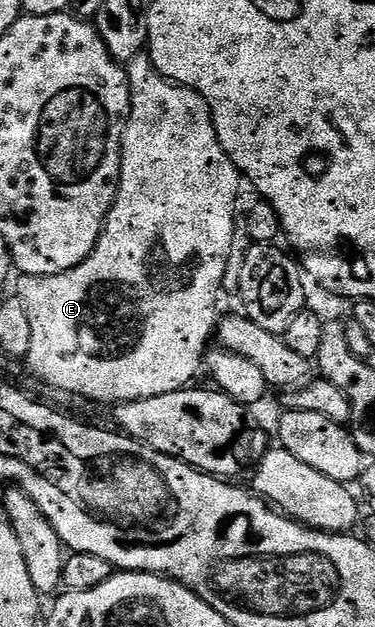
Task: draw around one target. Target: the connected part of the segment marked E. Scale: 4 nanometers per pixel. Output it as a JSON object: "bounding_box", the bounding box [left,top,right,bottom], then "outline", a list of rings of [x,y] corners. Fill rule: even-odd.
{"bounding_box":[16,53,240,402],"outline":[[[149,53],[137,54],[128,63],[130,76],[130,115],[126,117],[126,127],[122,133],[122,171],[118,181],[118,195],[110,214],[106,217],[106,227],[98,237],[93,252],[85,258],[75,270],[69,270],[56,276],[19,277],[16,296],[24,300],[24,308],[28,308],[28,320],[32,320],[32,348],[24,360],[30,370],[42,382],[63,390],[66,394],[79,394],[90,402],[139,402],[142,398],[164,396],[168,392],[187,389],[190,382],[198,374],[202,366],[202,353],[206,345],[212,342],[212,335],[220,321],[218,314],[218,296],[223,293],[222,281],[224,270],[231,251],[234,226],[234,211],[237,208],[236,194],[240,175],[232,164],[232,160],[220,148],[220,140],[216,136],[214,121],[210,115],[204,96],[200,96],[189,86],[178,86],[169,82],[154,69]]]}

